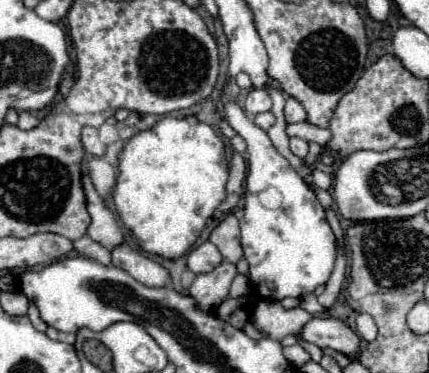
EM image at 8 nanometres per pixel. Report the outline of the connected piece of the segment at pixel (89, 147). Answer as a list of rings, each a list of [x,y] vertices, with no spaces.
[[[85,126],[81,140],[83,140],[83,148],[87,154],[91,154],[91,156],[103,156],[105,154],[105,144],[99,140],[99,134],[95,128]]]

